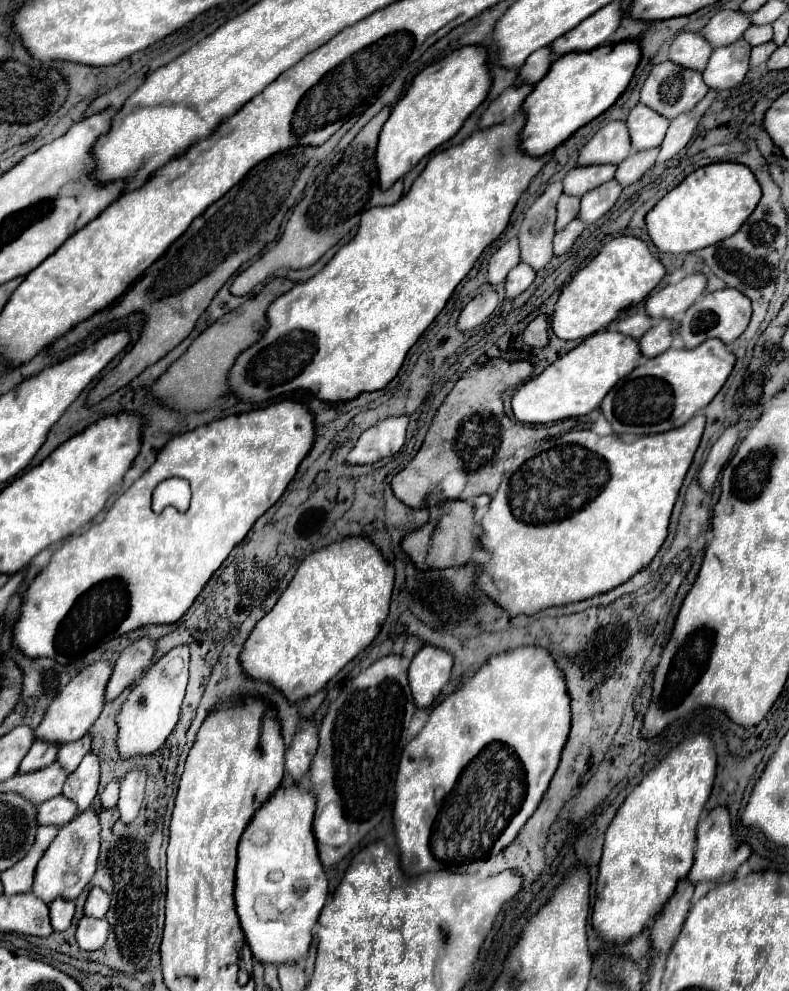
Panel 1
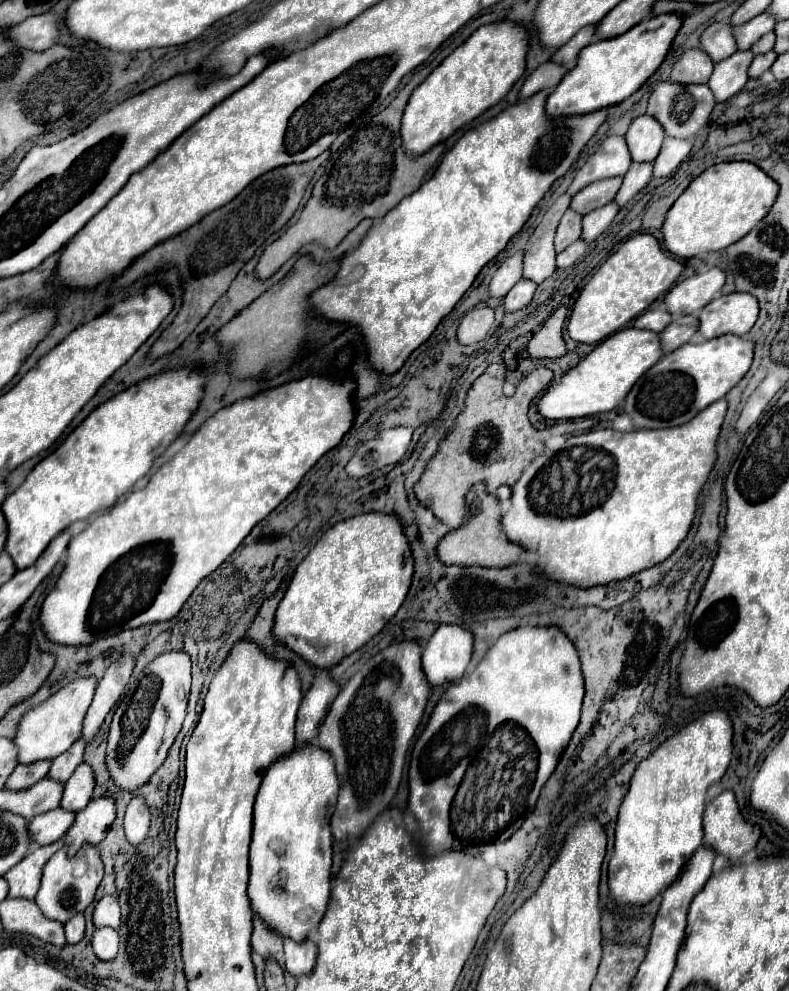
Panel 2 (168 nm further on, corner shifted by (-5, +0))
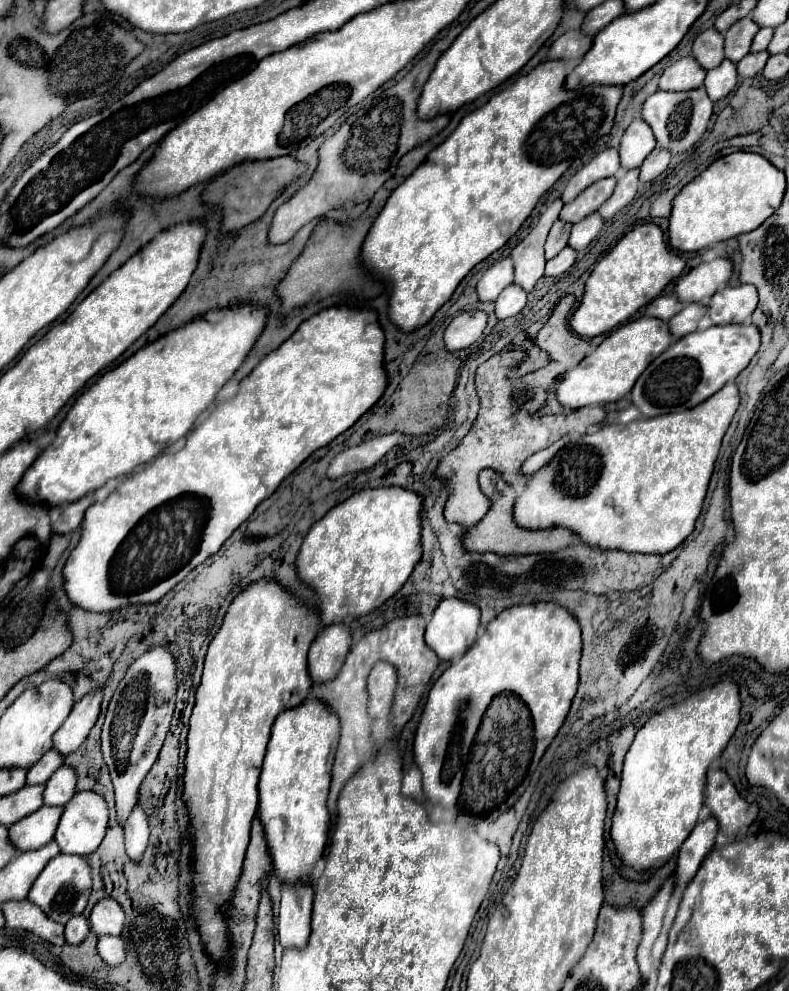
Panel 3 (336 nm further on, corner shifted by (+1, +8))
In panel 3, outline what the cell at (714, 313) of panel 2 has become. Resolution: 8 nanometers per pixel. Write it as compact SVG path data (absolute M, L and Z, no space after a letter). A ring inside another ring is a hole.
M753 284L727 286L719 290L709 304L713 324L747 324L757 308L757 288Z

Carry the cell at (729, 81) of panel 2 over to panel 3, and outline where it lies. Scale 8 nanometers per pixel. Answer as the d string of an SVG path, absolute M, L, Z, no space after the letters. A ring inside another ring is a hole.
M723 60L717 68L707 72L705 90L713 102L725 98L735 86L737 86L737 70L733 62Z

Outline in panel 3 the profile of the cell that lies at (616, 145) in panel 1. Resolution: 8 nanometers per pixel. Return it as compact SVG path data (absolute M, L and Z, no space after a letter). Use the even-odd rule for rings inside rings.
M609 148L603 150L601 154L597 154L587 166L583 166L567 184L561 200L567 204L573 198L577 198L585 188L589 188L593 182L615 176L615 172L619 170L619 152Z

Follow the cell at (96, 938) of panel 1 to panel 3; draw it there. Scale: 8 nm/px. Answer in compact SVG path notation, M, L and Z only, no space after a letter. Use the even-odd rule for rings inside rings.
M99 936L97 950L99 950L99 956L109 966L119 966L125 960L125 944L123 944L121 938L115 938L115 936Z

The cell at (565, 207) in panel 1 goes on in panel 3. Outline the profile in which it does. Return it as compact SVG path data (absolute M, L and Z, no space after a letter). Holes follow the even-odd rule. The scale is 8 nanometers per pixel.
M557 220L547 236L547 244L545 244L545 258L551 260L555 258L565 246L567 246L567 240L569 240L569 234L571 234L571 224L569 222L563 222L563 220Z

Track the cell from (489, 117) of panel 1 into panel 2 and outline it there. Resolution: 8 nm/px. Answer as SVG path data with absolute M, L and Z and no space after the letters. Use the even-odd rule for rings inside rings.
M551 60L545 62L545 64L541 64L541 66L539 66L533 74L529 74L529 78L525 80L525 84L523 84L521 92L519 92L519 100L531 98L533 94L543 92L543 90L551 92L551 90L559 84L559 80L563 78L565 72L567 72L567 68L563 68L563 66L559 66L559 64L551 62Z

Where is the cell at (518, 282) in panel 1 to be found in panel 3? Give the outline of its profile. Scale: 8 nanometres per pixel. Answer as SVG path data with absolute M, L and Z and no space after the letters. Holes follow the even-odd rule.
M511 284L511 286L507 286L507 288L499 294L499 298L497 298L495 304L497 304L495 314L497 314L499 320L517 316L517 314L525 308L525 304L527 304L527 292L521 290L519 286Z

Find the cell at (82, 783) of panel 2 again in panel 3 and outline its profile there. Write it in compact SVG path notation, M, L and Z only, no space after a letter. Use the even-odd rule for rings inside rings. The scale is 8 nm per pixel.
M61 766L45 784L45 790L43 790L45 806L65 806L75 794L75 782L77 782L77 776L73 768Z

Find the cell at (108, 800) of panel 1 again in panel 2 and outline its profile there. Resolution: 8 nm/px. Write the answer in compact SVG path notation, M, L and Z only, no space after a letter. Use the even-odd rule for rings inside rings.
M97 798L91 800L89 806L75 816L75 824L67 832L65 844L69 846L69 856L73 856L83 844L99 844L107 828L115 820L115 800L113 798Z

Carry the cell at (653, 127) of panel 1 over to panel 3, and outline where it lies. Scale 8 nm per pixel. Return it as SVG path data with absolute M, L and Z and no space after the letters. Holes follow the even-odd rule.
M645 120L631 122L631 126L621 138L621 148L619 148L621 168L623 170L639 168L653 148L655 148L655 138L649 126L645 124Z

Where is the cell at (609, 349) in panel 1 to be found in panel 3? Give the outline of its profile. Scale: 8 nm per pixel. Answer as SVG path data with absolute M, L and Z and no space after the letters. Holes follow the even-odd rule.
M641 316L619 326L589 356L585 356L573 370L567 372L557 388L557 400L565 408L583 408L591 404L609 404L621 400L631 392L643 370L659 354L663 354L671 346L671 342L673 336L669 334L669 324L661 322L659 318Z

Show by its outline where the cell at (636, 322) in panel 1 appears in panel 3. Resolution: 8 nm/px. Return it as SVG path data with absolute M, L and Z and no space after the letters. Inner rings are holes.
M661 294L661 296L657 296L657 298L645 308L645 314L667 322L667 320L673 318L681 308L685 308L685 304L679 302L677 296L663 296L663 294Z

